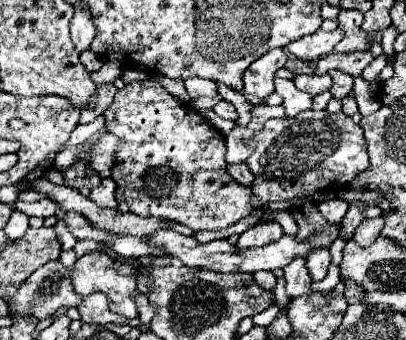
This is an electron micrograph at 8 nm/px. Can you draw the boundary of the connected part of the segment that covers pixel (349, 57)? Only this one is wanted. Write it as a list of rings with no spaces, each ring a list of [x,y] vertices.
[[[369,51],[347,52],[347,54],[337,54],[331,52],[327,56],[323,56],[317,62],[315,72],[325,74],[329,70],[341,70],[347,72],[351,76],[356,77],[362,74],[363,70],[374,60],[373,55]]]

